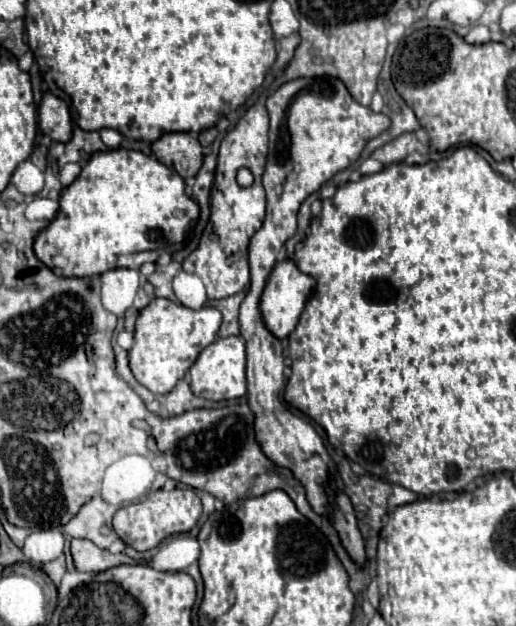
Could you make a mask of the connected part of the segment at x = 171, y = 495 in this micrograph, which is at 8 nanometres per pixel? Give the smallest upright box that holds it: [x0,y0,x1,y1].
[114,488,202,552]

